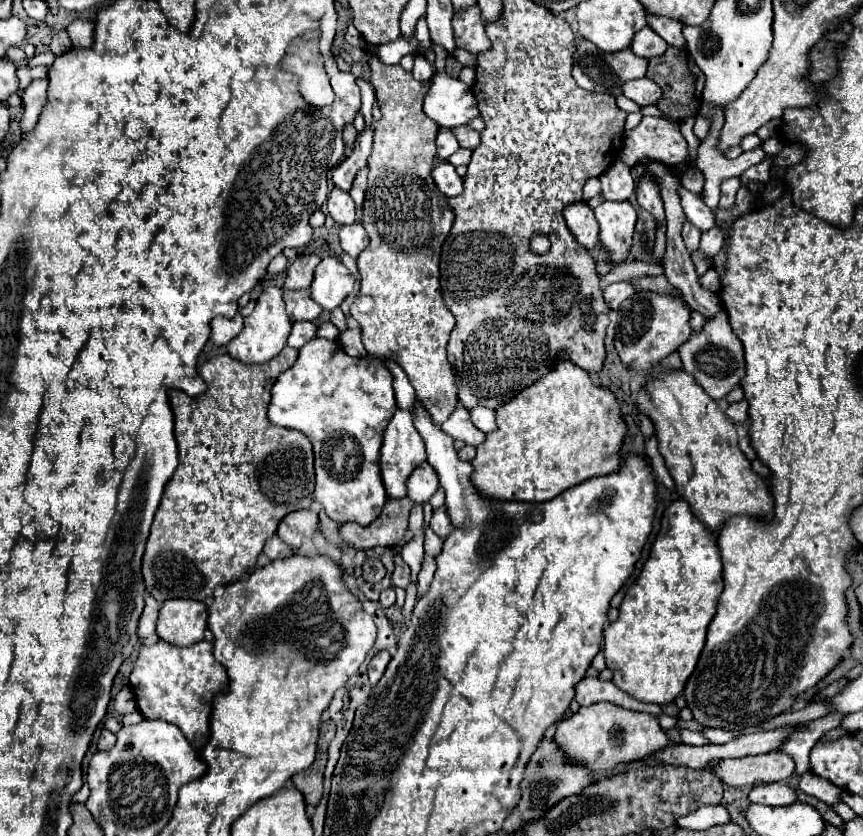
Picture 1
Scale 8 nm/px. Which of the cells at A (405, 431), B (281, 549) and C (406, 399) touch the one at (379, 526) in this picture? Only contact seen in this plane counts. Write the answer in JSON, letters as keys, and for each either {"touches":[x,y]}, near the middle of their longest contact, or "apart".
{"A":{"touches":[397,498]},"B":"apart","C":"apart"}

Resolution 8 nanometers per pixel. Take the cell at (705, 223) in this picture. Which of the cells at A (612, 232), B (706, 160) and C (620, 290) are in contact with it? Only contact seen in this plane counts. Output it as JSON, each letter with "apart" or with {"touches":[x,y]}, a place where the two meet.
{"A":"apart","B":{"touches":[705,203]},"C":"apart"}

